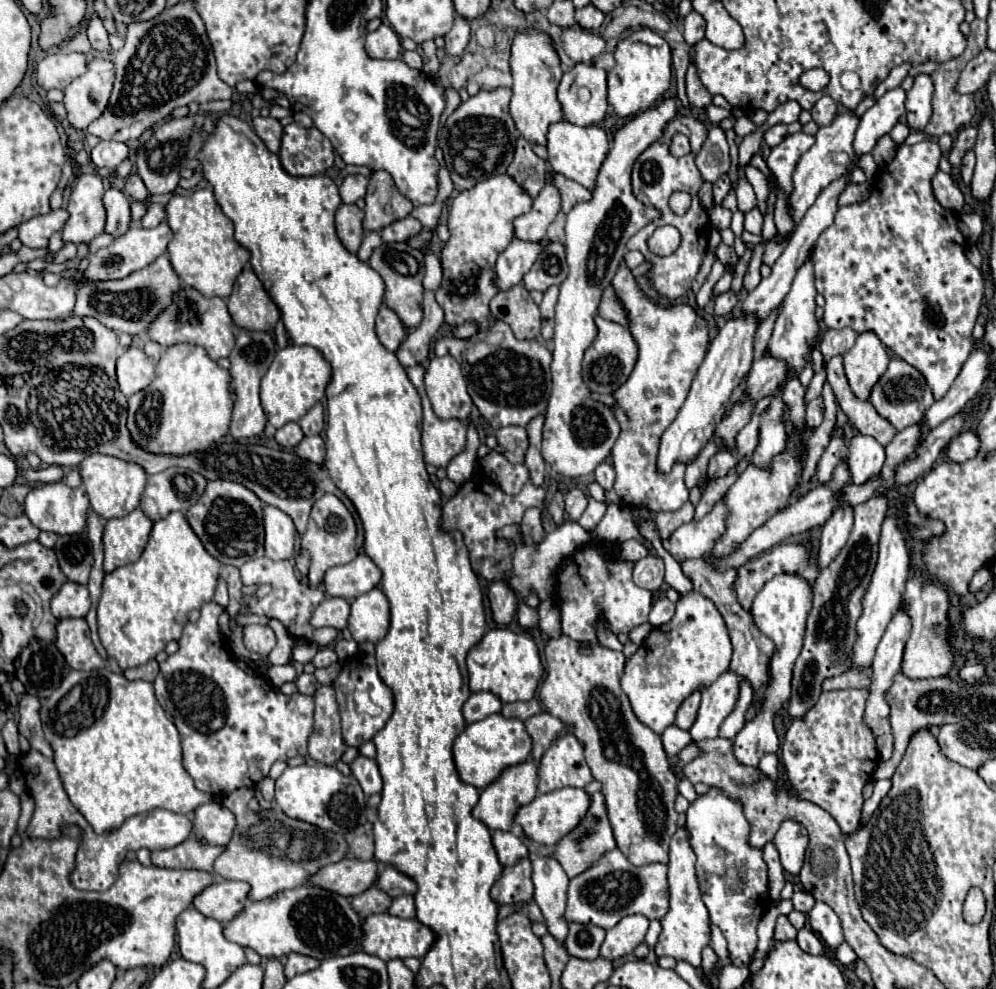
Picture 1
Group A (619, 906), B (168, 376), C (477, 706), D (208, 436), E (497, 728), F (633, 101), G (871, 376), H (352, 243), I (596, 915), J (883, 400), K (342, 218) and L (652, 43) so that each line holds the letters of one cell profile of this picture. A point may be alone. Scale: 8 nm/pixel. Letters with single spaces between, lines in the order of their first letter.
A I
B D
C
E
F L
G
H K
J

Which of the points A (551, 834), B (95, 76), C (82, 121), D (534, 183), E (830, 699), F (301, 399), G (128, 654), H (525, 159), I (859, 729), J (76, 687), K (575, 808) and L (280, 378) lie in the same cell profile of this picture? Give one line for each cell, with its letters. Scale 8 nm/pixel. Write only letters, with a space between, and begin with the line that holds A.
A K
B C
D H
E I
F L
G
J

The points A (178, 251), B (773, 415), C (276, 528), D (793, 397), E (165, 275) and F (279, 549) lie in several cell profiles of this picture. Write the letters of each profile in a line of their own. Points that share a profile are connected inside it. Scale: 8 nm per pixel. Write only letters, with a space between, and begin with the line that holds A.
A
B
C F
D
E

